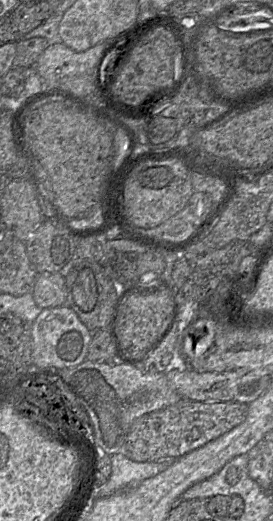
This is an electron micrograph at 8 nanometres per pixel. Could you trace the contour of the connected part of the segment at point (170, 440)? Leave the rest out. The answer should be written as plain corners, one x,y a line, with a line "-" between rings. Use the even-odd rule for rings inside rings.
181,399
171,406
136,419
129,429
124,452
120,453
138,462
179,458
240,425
247,417
248,407
249,404
240,402
199,402

